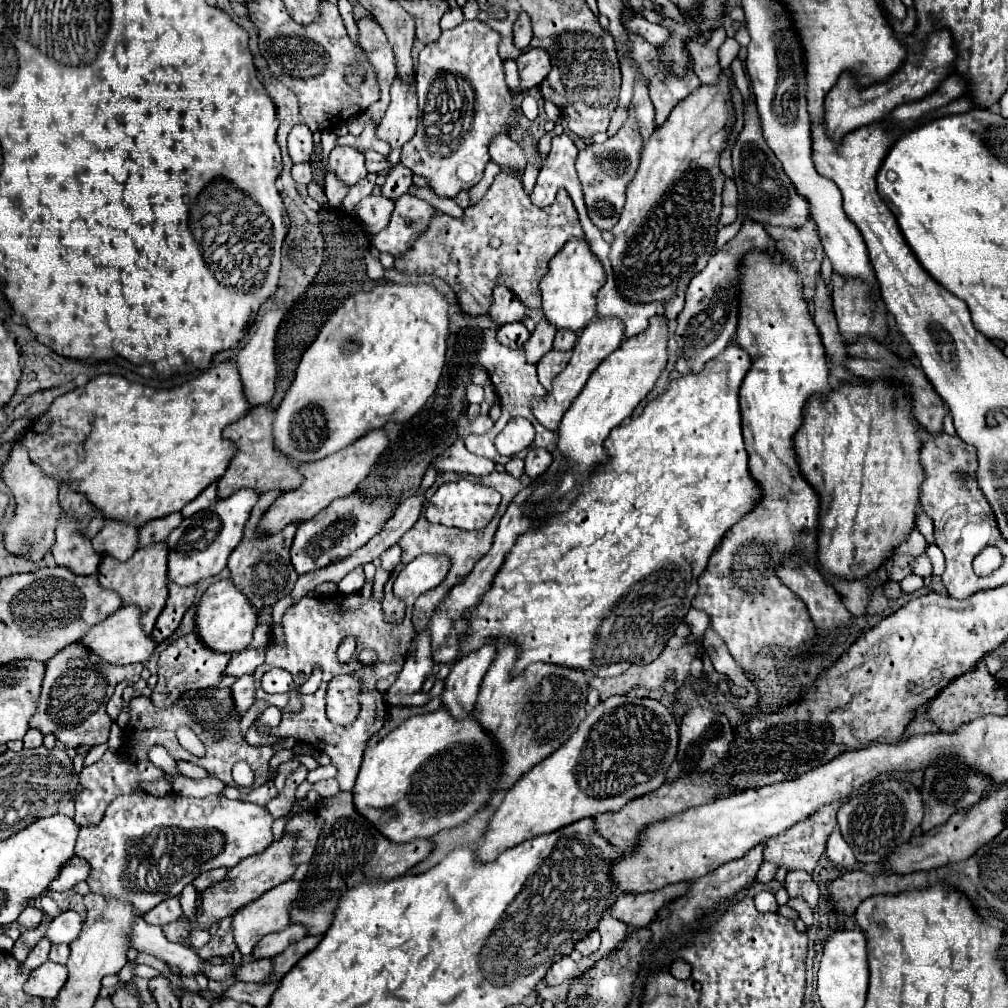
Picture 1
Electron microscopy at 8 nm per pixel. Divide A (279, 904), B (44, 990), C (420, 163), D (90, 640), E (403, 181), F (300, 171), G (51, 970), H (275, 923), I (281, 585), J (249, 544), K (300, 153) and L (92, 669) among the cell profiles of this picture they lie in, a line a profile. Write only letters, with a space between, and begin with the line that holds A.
A H
B G
C
D
E
F
I J
K
L

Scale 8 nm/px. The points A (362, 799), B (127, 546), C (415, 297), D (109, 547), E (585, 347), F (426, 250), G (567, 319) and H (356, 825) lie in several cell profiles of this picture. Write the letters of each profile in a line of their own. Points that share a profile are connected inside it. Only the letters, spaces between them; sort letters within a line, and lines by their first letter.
A
B D
C
E
F
G
H

